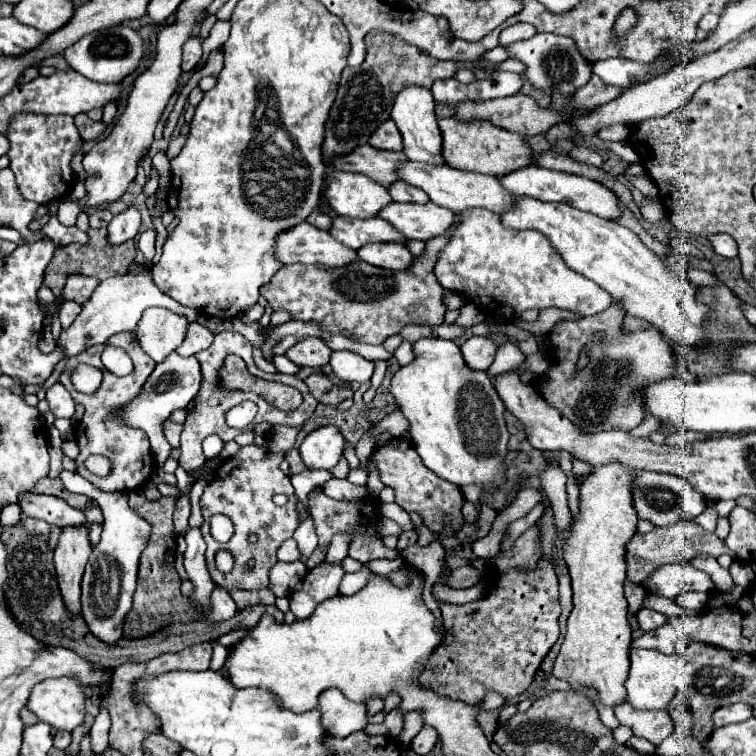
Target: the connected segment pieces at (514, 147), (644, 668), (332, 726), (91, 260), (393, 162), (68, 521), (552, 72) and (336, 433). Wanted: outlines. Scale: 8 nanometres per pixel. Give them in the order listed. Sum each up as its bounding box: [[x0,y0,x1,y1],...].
[[438,117,534,177],[626,645,674,709],[320,689,368,737],[44,229,136,297],[334,145,408,187],[18,493,90,529],[508,33,592,95],[300,425,344,469]]

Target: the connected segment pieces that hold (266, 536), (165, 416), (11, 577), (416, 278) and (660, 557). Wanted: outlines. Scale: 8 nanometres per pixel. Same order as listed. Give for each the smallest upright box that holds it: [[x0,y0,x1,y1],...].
[[200,425,302,589],[116,353,202,465],[2,525,284,667],[260,231,450,345],[626,521,737,584]]

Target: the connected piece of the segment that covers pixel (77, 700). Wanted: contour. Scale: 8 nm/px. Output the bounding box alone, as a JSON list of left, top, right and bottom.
[28,679,86,731]

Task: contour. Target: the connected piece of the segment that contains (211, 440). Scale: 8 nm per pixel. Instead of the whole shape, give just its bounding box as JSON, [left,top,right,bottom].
[202,435,224,459]

